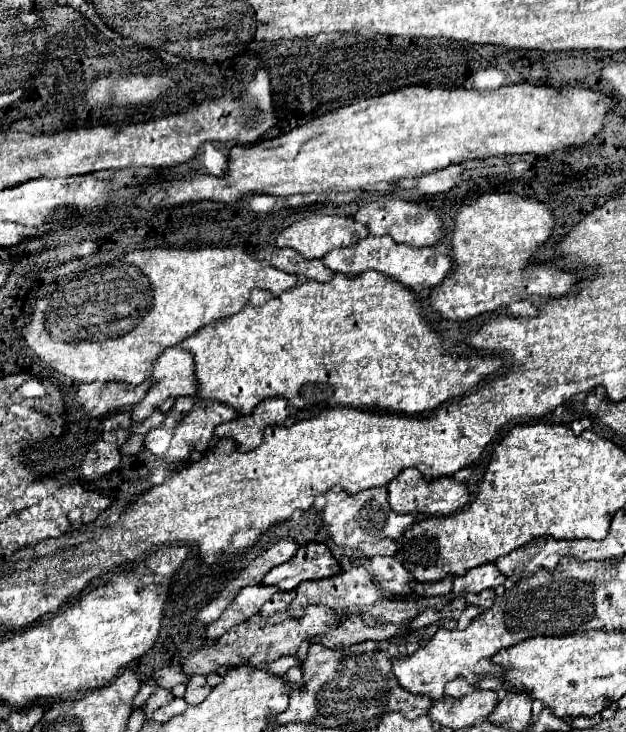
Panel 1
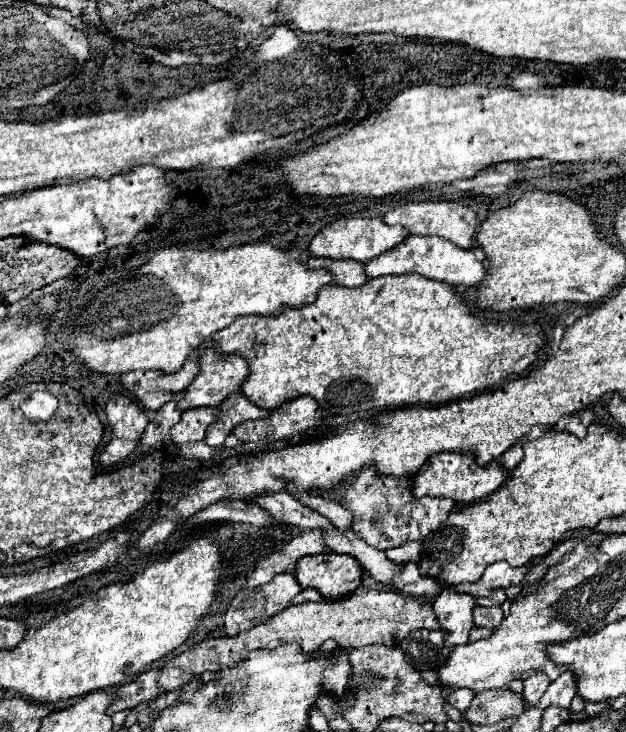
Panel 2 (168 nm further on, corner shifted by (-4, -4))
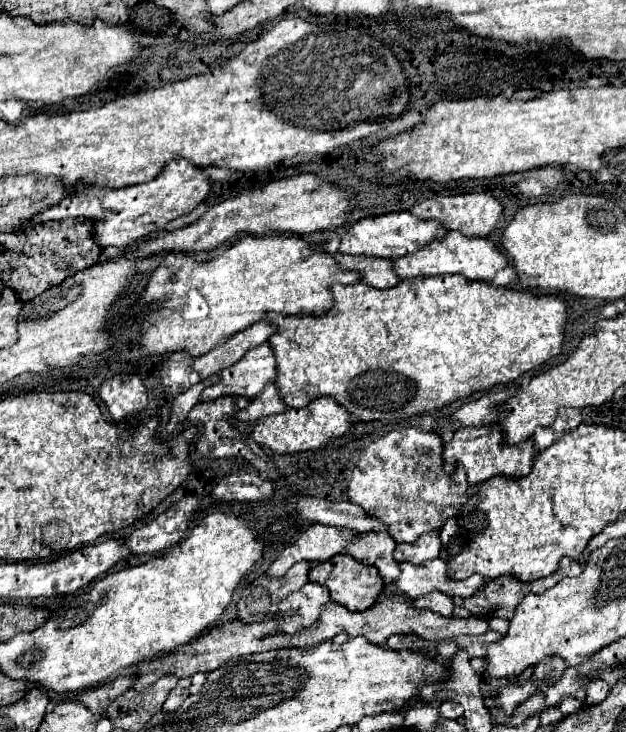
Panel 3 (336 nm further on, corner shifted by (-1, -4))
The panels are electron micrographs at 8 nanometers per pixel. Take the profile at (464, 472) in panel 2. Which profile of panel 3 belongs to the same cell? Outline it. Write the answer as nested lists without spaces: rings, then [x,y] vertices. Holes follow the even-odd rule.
[[[487,424],[487,426],[479,426],[479,428],[459,428],[453,436],[453,440],[449,440],[445,444],[445,470],[453,472],[455,462],[461,462],[463,468],[467,470],[467,478],[469,484],[479,484],[485,482],[497,474],[503,476],[511,476],[511,478],[521,478],[527,476],[531,472],[533,466],[533,458],[535,458],[535,444],[533,440],[525,440],[521,444],[505,444],[501,442],[501,426],[499,424]]]

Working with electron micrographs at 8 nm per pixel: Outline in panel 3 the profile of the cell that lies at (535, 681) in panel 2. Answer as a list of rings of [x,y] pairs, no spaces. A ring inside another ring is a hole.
[[[559,656],[543,658],[541,662],[535,664],[535,672],[533,672],[535,684],[537,686],[545,686],[545,678],[557,678],[557,676],[561,676],[565,672],[565,668],[567,668],[567,664]]]

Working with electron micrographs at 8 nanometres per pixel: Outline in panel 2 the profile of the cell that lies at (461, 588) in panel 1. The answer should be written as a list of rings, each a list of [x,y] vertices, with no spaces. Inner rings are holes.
[[[444,588],[436,600],[434,600],[434,612],[440,620],[441,629],[448,630],[450,636],[444,640],[444,658],[448,656],[448,650],[456,644],[468,642],[468,634],[474,628],[474,608],[476,608],[476,596],[454,592],[450,588]]]

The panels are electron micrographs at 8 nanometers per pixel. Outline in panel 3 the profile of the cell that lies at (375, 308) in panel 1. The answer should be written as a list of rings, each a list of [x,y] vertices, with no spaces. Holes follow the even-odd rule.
[[[419,276],[419,278],[405,278],[399,282],[399,286],[389,288],[389,290],[377,290],[367,284],[335,284],[331,288],[335,296],[335,308],[331,308],[323,316],[287,316],[287,314],[271,314],[267,320],[271,320],[279,332],[273,334],[269,340],[273,346],[273,352],[277,356],[277,386],[281,390],[281,398],[285,400],[287,406],[291,408],[303,408],[315,398],[321,398],[325,394],[331,394],[337,404],[347,408],[355,418],[359,420],[393,420],[393,418],[411,418],[411,416],[423,416],[431,414],[435,410],[441,410],[443,406],[453,404],[455,400],[469,398],[475,392],[481,390],[491,390],[497,384],[507,384],[521,374],[537,368],[539,364],[547,362],[549,358],[561,354],[563,346],[563,330],[567,322],[567,304],[557,298],[557,296],[537,296],[529,294],[525,290],[511,290],[511,288],[497,288],[487,282],[473,282],[463,276]]]

